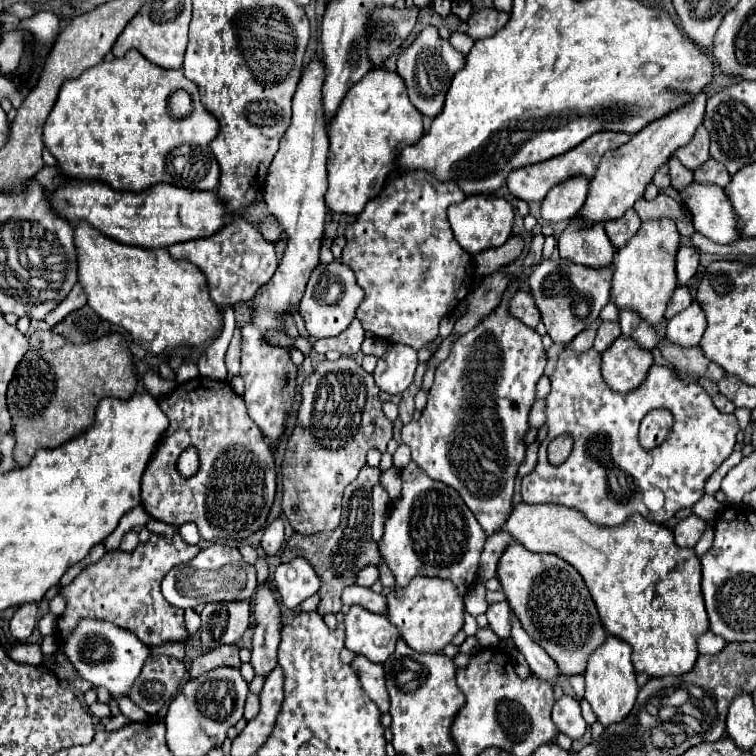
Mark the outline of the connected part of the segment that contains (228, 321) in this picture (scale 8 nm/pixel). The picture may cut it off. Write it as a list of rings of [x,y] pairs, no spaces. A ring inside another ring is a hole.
[[[227,309],[227,311],[225,311],[225,327],[223,327],[221,337],[217,337],[217,339],[205,349],[205,353],[201,355],[201,359],[197,361],[199,373],[201,373],[203,377],[227,381],[229,375],[227,375],[227,367],[225,367],[225,353],[227,353],[229,341],[231,341],[231,337],[233,337],[233,331],[235,331],[235,313],[233,313],[233,309]]]

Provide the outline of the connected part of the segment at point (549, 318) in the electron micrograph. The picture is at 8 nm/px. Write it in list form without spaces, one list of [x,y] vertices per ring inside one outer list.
[[[545,259],[541,261],[529,275],[529,289],[533,295],[533,301],[541,313],[541,321],[547,327],[547,333],[551,335],[551,339],[555,343],[571,343],[593,319],[599,317],[601,309],[609,303],[609,283],[611,283],[611,275],[613,275],[613,265],[607,269],[591,269],[591,267],[581,267],[575,263],[567,263],[565,259],[553,261],[553,259]]]

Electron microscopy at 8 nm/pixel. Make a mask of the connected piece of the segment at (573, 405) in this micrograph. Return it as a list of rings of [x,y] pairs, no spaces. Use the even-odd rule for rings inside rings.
[[[569,345],[559,353],[555,373],[551,375],[551,393],[547,397],[547,425],[549,435],[539,447],[539,461],[535,469],[523,477],[521,481],[521,495],[525,503],[553,503],[553,505],[565,505],[573,507],[585,513],[587,519],[591,519],[597,525],[621,525],[631,513],[641,513],[645,519],[653,523],[663,523],[671,519],[679,509],[693,507],[703,497],[703,485],[709,479],[709,475],[733,453],[735,435],[739,431],[739,423],[735,415],[721,413],[711,397],[705,393],[705,389],[695,381],[687,377],[675,375],[673,367],[665,365],[653,365],[645,383],[631,393],[617,393],[607,387],[601,375],[601,353],[589,349],[585,353],[573,351]],[[651,409],[669,409],[673,413],[673,429],[669,431],[667,439],[653,447],[651,451],[645,451],[639,445],[637,433],[641,419]],[[569,433],[573,437],[573,451],[561,465],[551,465],[547,459],[547,447],[549,443]],[[659,487],[665,495],[665,505],[659,511],[649,511],[643,503],[643,495],[651,489]]]

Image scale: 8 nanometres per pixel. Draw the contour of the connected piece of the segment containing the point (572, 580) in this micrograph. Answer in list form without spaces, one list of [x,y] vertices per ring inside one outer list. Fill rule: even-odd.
[[[513,541],[501,557],[497,577],[511,611],[521,619],[525,631],[533,635],[533,641],[557,663],[559,671],[567,677],[583,673],[589,655],[607,639],[607,631],[577,569],[557,555],[531,553],[521,543]]]

